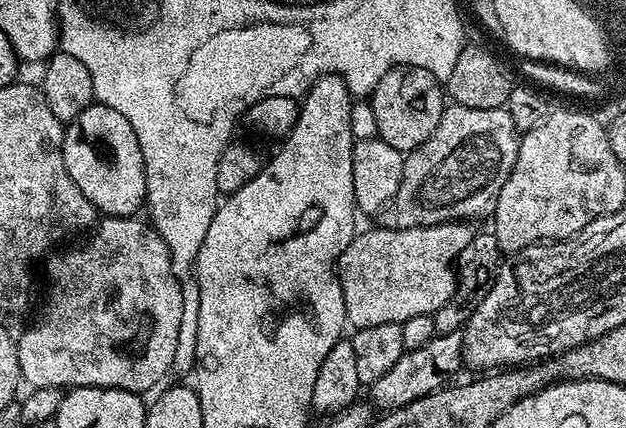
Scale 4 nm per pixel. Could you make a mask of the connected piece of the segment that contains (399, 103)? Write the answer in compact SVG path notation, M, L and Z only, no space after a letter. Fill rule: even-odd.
M398 65L389 69L376 83L374 92L368 98L372 112L376 115L378 136L388 147L408 154L420 147L440 123L440 115L446 110L443 82L436 80L424 67Z

